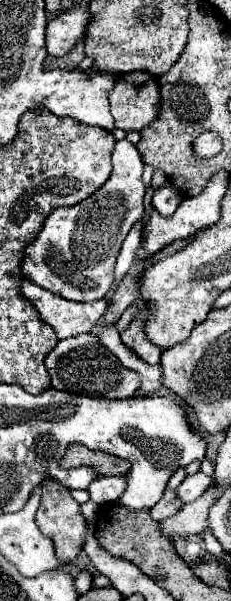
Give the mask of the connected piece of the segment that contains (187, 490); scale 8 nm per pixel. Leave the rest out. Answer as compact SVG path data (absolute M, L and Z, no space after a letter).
M197 472L197 474L187 476L187 478L183 480L183 484L177 488L177 496L179 496L179 500L181 500L183 504L193 502L193 500L197 500L211 484L213 484L213 478L211 478L211 476L205 476L203 472Z

